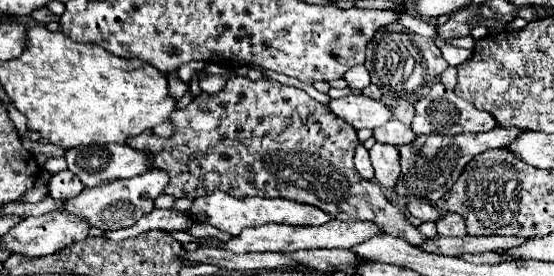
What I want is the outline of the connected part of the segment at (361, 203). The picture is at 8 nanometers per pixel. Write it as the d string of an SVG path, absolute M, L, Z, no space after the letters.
M230 77L220 93L202 93L184 109L174 111L172 127L176 127L176 137L172 139L156 139L156 135L148 135L148 131L144 131L144 135L128 139L126 143L128 147L136 147L138 151L152 151L152 155L156 155L156 163L152 165L152 169L168 171L170 181L168 187L164 187L164 195L194 199L220 189L234 197L282 197L318 207L320 211L326 211L340 221L372 221L384 233L402 237L414 247L418 247L426 239L414 225L408 223L404 213L384 197L378 183L362 179L354 169L352 157L358 143L356 129L348 127L348 123L334 115L328 105L314 101L302 89L282 85L266 77L260 77L256 81L248 77Z

